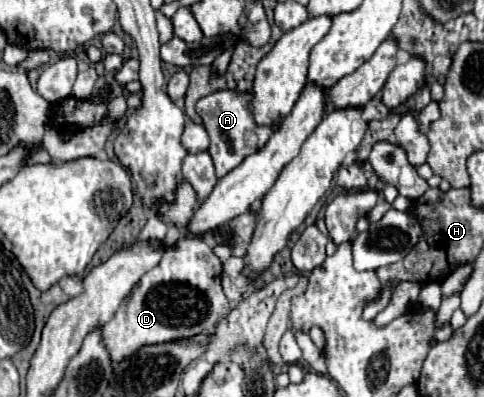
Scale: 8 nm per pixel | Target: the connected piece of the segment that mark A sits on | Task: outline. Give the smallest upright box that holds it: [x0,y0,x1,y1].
[196,90,280,178]

